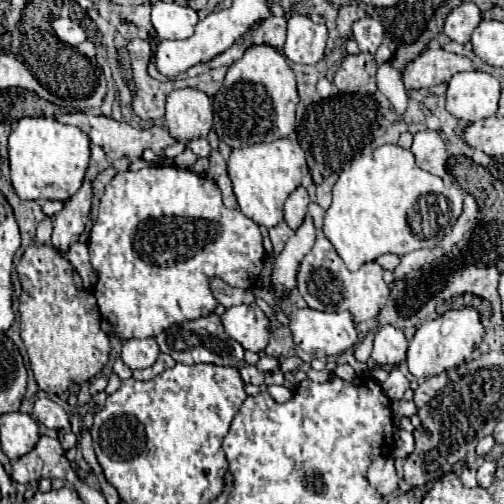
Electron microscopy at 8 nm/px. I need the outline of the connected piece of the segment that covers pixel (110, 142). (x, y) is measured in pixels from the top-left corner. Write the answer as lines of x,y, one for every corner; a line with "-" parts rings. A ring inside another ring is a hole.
82,112
64,114
64,116
58,116
58,120
72,124
72,126
78,126
82,132
86,132
90,136
90,142
102,146
110,158
140,158
146,148
154,150
156,154
162,154
162,150
166,146
174,144
174,138
170,136
170,132
166,128
160,128
160,126
150,126
150,128
138,130
138,128
130,126
128,122
116,122
114,118
96,116
96,114
82,114

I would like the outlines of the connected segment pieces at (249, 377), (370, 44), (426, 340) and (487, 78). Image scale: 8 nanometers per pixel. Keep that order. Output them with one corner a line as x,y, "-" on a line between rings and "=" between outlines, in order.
242,364
238,370
240,370
240,374
242,374
242,380
244,380
244,382
252,382
252,384
256,384
256,386
262,386
262,384
264,384
266,374
264,374
264,372
260,372
256,366
=
366,16
354,22
352,26
352,38
356,40
360,52
370,52
374,54
376,48
382,44
384,40
384,28
380,24
380,20
=
466,306
460,310
448,310
442,316
424,322
416,330
408,346
410,374
416,378
428,378
428,376
436,376
452,368
458,368
462,362
466,362
472,356
476,344
484,338
484,334
486,334
486,328
480,322
478,310
472,306
=
458,72
448,82
446,110
462,122
476,122
498,110
500,82
486,72

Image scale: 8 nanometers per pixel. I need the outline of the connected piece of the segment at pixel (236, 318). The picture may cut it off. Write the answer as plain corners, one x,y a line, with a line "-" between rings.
232,306
222,314
222,324
226,334
240,342
244,350
262,352
268,346
272,326
268,316
260,310
260,306

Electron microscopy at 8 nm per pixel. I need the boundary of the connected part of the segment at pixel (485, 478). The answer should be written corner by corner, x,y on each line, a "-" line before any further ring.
486,458
486,460
480,464
478,474
476,474
478,484
480,484
482,488
488,488
488,486
494,482
494,472
496,472
496,462
490,460
490,458

